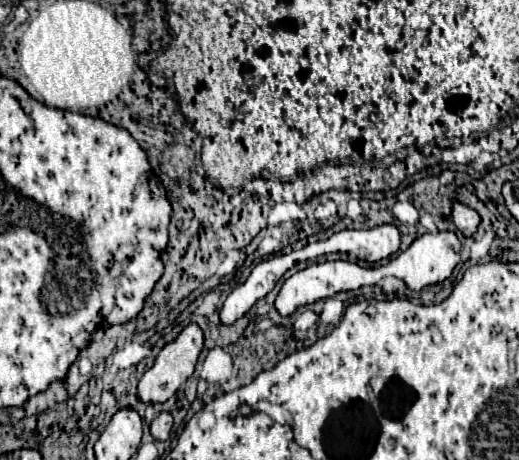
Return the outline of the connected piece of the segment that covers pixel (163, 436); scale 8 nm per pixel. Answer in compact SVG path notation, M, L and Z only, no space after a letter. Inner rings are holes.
M162 412L160 416L156 416L150 424L152 436L160 442L166 442L170 438L170 430L172 430L172 416L168 412Z

